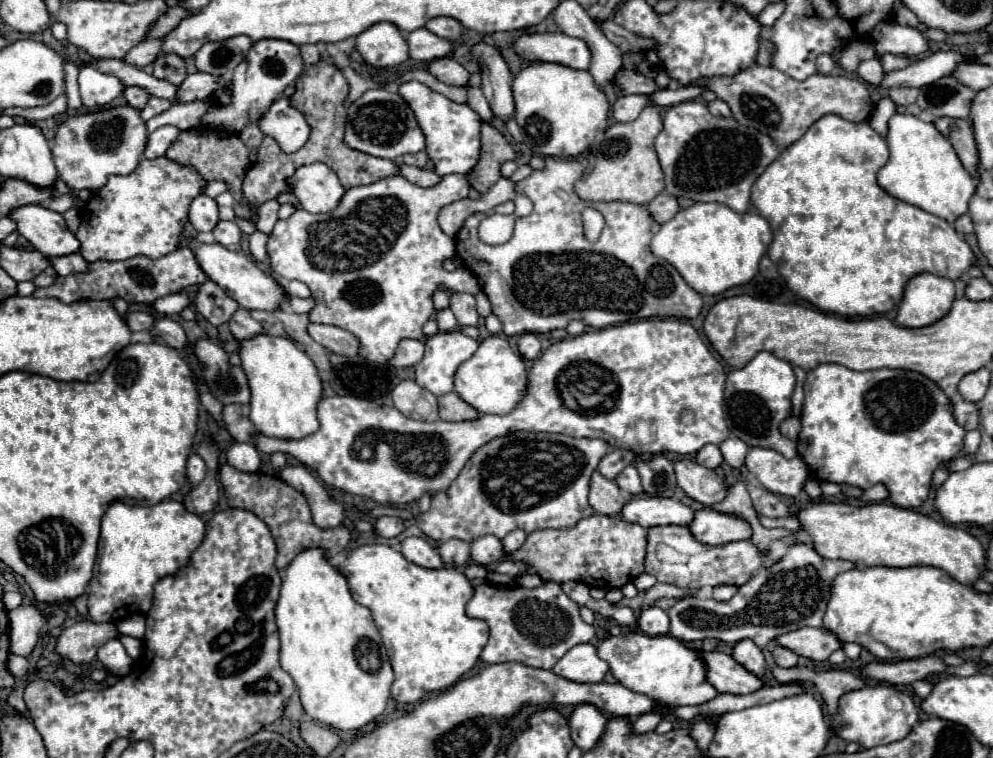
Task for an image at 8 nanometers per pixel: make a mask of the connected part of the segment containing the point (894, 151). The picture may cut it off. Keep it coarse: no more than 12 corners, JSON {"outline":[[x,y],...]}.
{"outline":[[895,114],[879,186],[953,224],[975,178],[933,124]]}

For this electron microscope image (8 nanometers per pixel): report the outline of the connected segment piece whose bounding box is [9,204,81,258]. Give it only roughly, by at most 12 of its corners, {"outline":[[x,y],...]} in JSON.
{"outline":[[41,204],[13,210],[17,232],[45,256],[79,252],[63,214]]}

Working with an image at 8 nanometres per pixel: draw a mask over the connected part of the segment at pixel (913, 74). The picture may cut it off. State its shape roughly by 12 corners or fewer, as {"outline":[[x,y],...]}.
{"outline":[[937,52],[883,74],[881,90],[925,86],[967,58]]}

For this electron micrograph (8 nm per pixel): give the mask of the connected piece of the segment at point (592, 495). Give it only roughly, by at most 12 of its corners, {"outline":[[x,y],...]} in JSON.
{"outline":[[595,470],[589,504],[597,514],[615,516],[623,498],[613,480]]}

